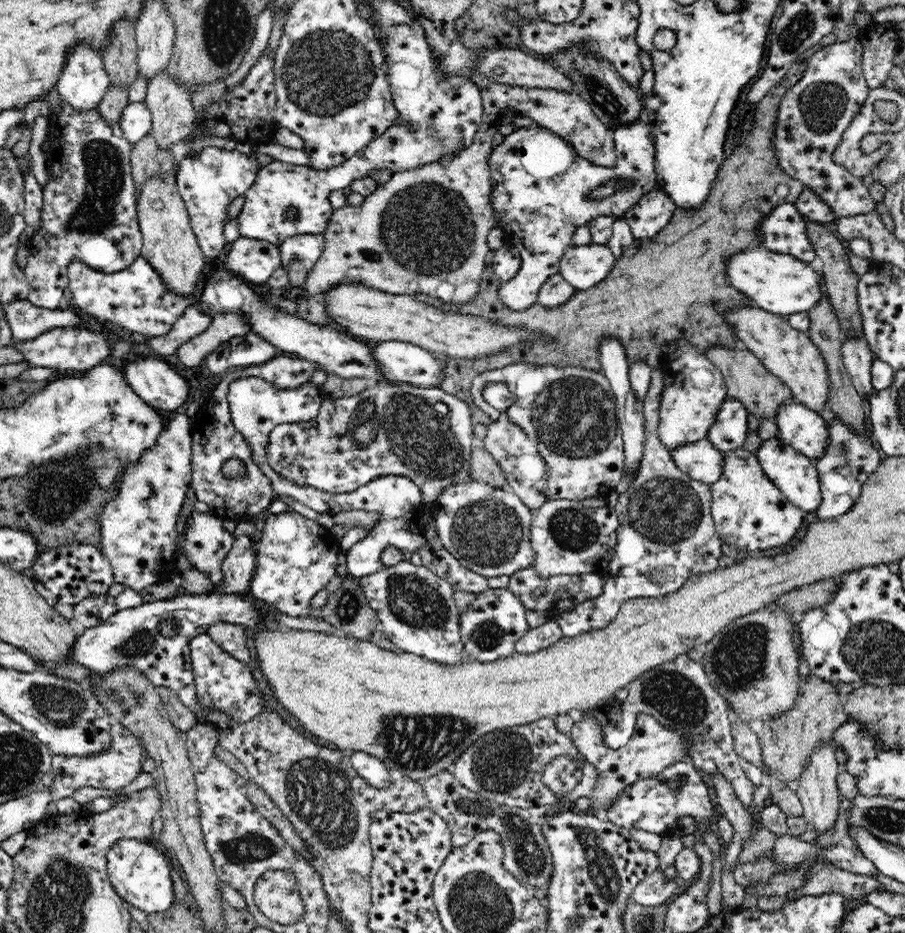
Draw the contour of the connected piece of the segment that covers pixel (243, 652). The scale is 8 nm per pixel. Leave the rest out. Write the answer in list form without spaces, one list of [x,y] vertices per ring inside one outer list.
[[[216,622],[209,630],[208,635],[234,658],[247,664],[250,662],[250,646],[248,634],[242,626],[229,624],[229,622]]]

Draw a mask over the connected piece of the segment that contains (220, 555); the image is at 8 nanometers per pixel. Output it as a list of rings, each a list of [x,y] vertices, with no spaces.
[[[194,511],[190,516],[178,548],[196,570],[208,574],[214,586],[224,584],[221,562],[233,547],[235,536],[222,528],[218,515]]]

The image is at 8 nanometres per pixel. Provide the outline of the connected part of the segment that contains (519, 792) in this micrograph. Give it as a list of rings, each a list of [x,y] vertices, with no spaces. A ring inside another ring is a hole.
[[[540,718],[530,724],[516,725],[494,730],[474,742],[453,765],[453,776],[464,788],[482,795],[487,802],[492,800],[498,805],[528,809],[532,807],[550,807],[563,800],[562,794],[553,792],[542,780],[544,766],[550,764],[556,756],[575,758],[582,765],[582,779],[579,785],[568,792],[564,801],[570,806],[580,797],[590,797],[596,784],[598,774],[595,766],[588,762],[578,746],[574,745],[573,738],[558,730],[555,719]]]

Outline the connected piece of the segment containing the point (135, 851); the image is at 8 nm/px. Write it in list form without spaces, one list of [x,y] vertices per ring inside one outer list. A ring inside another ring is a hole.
[[[123,839],[110,848],[107,856],[107,875],[120,898],[146,915],[164,913],[175,902],[174,882],[168,865],[170,860],[146,841]]]

